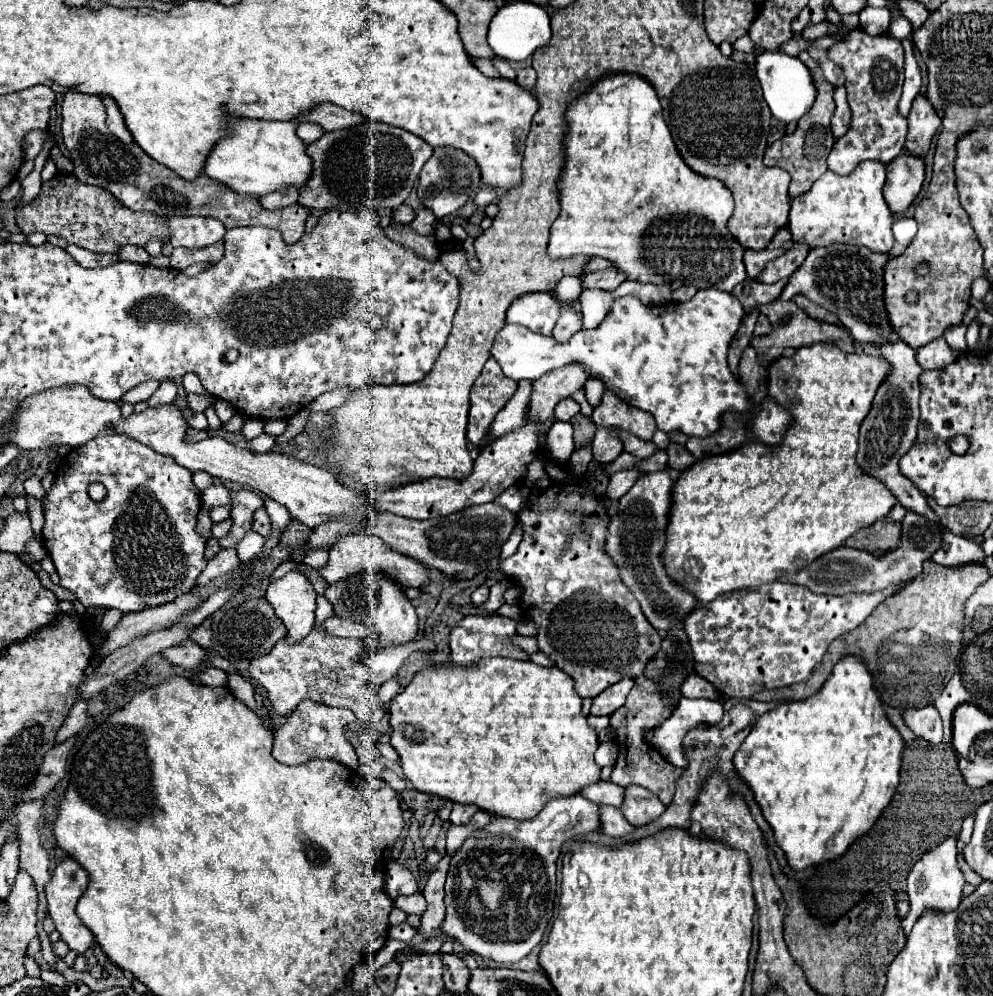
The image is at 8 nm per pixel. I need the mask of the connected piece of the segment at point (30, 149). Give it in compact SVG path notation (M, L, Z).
M32 131L24 137L24 157L26 159L36 159L36 155L40 153L42 149L42 143L44 143L44 131Z

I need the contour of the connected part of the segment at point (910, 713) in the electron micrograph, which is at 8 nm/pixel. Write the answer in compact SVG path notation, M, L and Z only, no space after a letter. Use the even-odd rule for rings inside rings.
M926 705L922 709L906 709L904 721L918 737L930 741L932 745L938 745L942 741L942 719L934 705Z

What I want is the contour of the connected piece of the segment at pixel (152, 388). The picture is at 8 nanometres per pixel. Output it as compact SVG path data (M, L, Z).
M160 381L140 383L140 385L134 387L132 391L128 391L128 393L122 397L122 401L124 401L124 403L132 403L132 405L136 405L136 403L140 403L140 401L148 401L148 399L156 393L158 385L160 385Z

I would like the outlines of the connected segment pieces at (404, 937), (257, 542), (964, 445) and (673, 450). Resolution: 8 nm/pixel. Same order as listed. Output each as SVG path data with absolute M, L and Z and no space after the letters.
M400 923L394 929L390 929L390 939L398 939L402 943L410 943L416 937L416 933L418 933L416 927L412 927L408 923Z
M253 530L248 531L244 539L236 547L236 552L240 562L246 562L252 559L256 553L260 553L264 543L264 537Z
M958 435L954 437L954 439L948 441L948 446L950 447L953 453L962 455L968 450L969 441L963 435Z
M672 441L668 445L666 453L668 453L668 467L672 467L676 471L682 471L682 469L688 467L688 463L694 463L696 461L696 457L682 443L674 443Z

